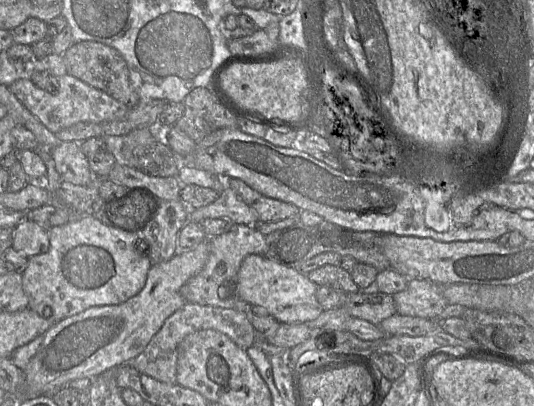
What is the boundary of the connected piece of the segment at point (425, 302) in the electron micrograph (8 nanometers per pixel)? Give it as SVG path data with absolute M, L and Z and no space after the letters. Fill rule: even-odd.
M409 279L407 287L392 297L396 313L412 317L437 318L448 305L441 287L426 279Z

